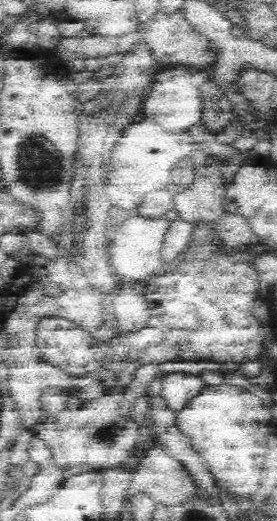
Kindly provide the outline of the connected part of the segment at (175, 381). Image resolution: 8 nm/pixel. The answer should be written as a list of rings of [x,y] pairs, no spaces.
[[[172,373],[162,379],[162,399],[173,412],[182,411],[194,397],[198,397],[206,383],[200,375]]]

